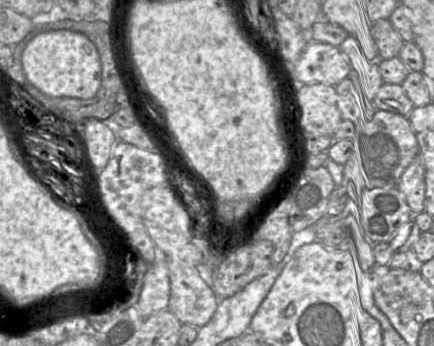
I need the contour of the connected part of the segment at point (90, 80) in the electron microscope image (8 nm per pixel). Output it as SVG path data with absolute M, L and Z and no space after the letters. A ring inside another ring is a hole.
M69 30L37 33L21 56L23 71L30 84L51 97L94 97L102 80L101 60L95 44L87 36Z

